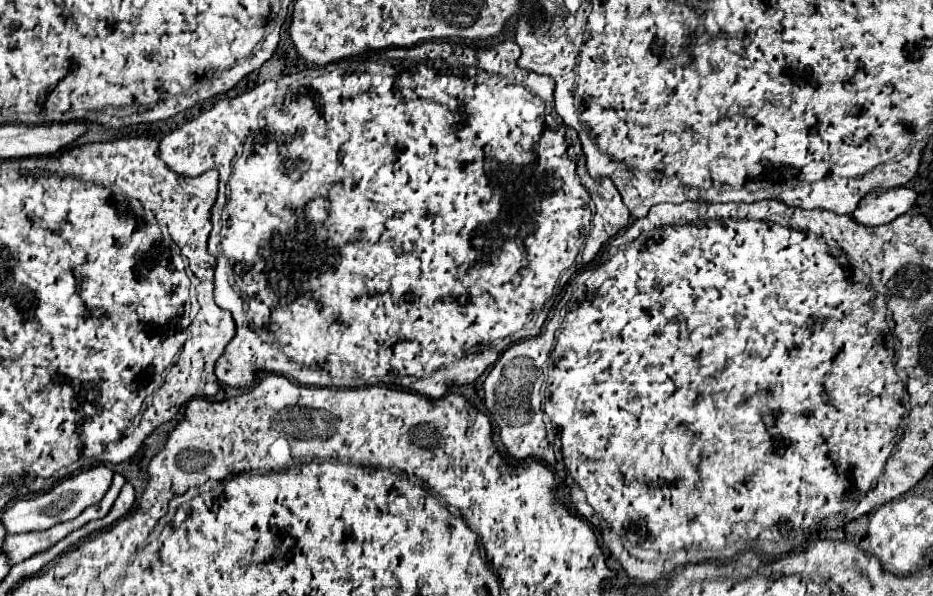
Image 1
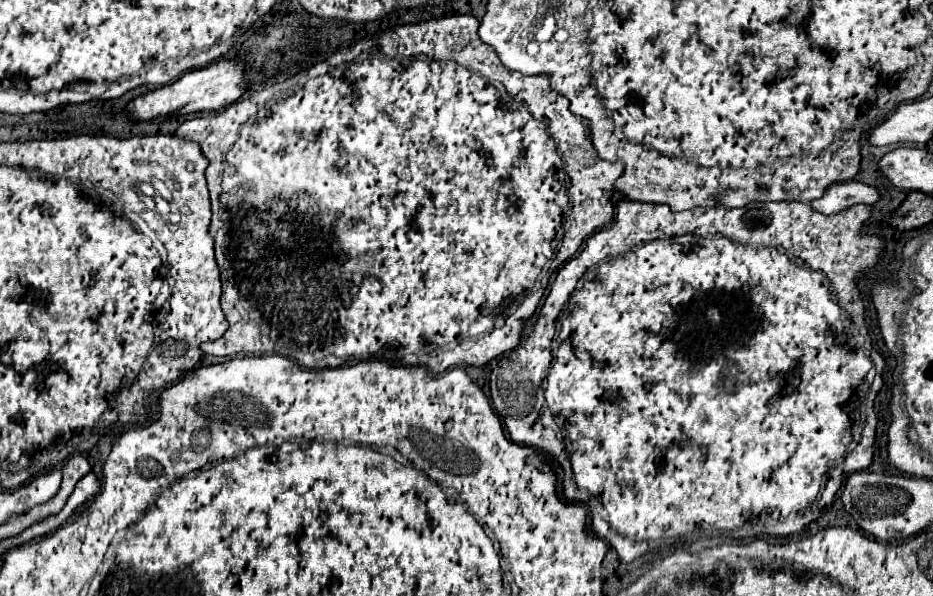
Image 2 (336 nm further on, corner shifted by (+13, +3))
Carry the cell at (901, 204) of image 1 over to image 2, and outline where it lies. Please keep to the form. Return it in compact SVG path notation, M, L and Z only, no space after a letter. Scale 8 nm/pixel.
M848 181L844 185L832 185L824 197L812 201L812 207L824 215L834 215L854 205L874 205L880 199L880 191L862 181Z

